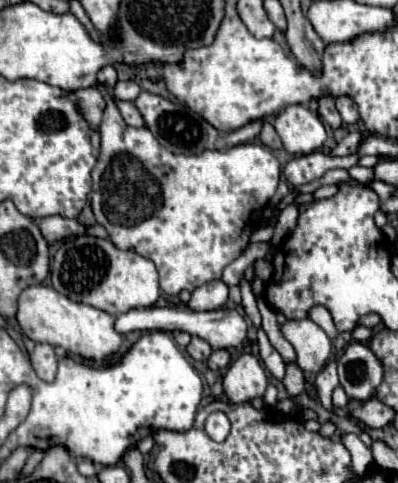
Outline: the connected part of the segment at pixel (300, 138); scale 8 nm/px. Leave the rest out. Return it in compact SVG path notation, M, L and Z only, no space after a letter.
M286 105L272 125L292 155L312 153L326 141L324 123L306 105Z

